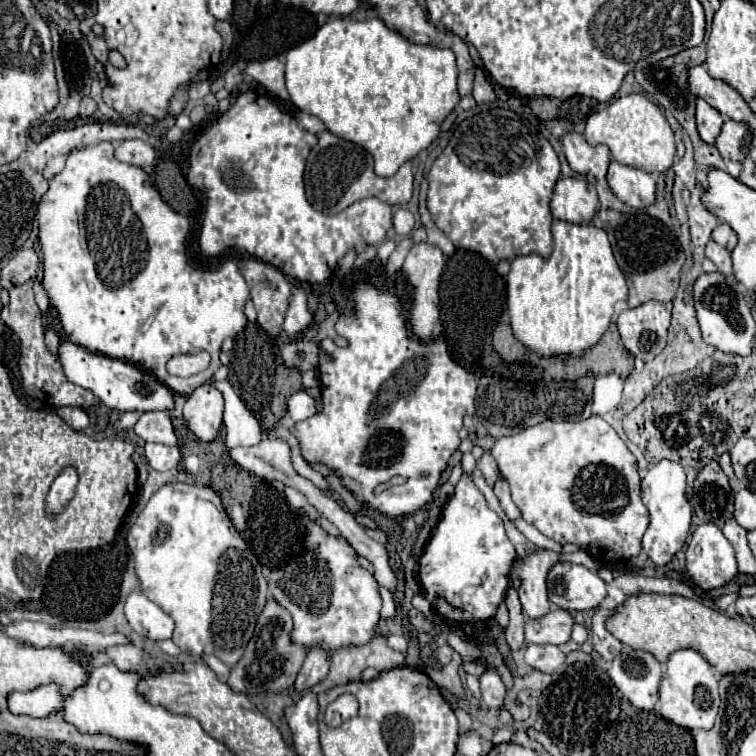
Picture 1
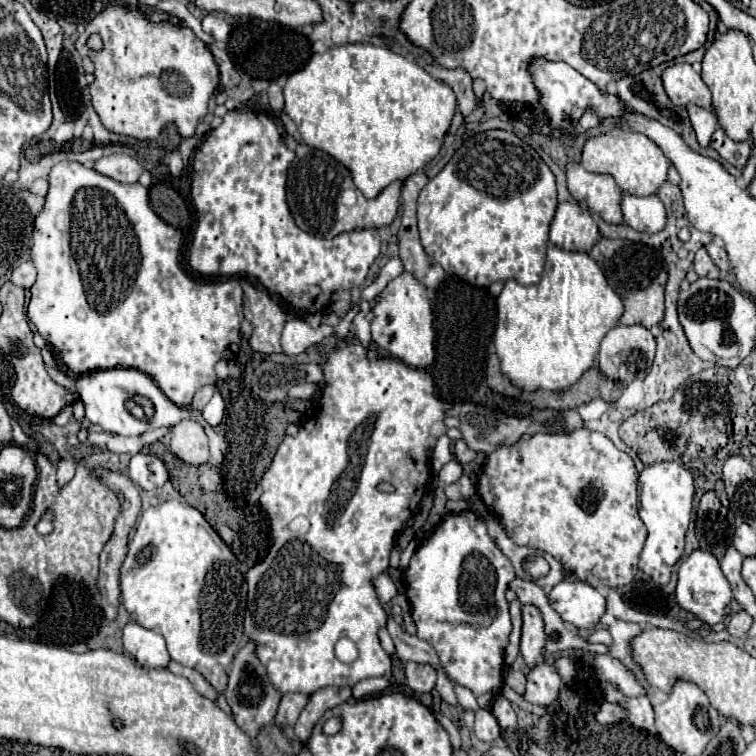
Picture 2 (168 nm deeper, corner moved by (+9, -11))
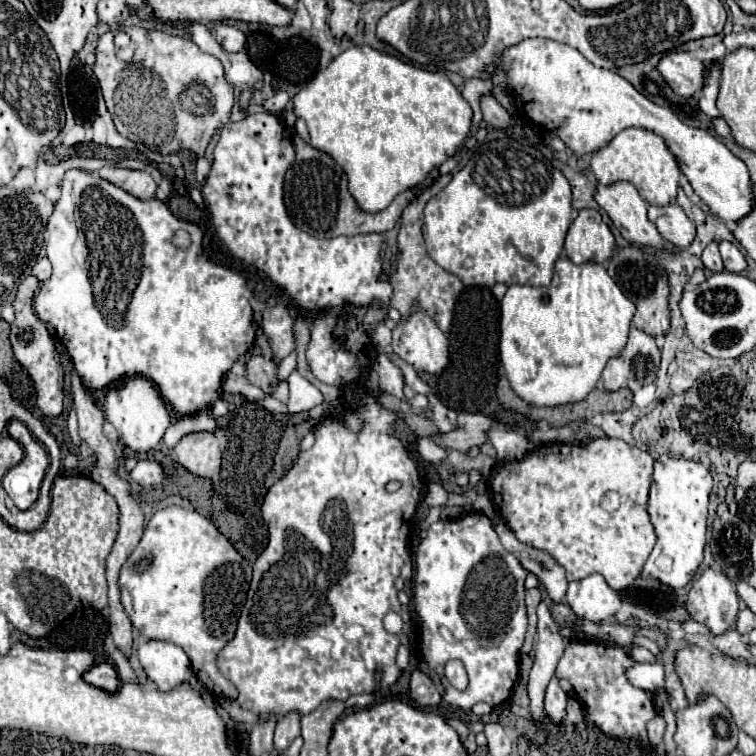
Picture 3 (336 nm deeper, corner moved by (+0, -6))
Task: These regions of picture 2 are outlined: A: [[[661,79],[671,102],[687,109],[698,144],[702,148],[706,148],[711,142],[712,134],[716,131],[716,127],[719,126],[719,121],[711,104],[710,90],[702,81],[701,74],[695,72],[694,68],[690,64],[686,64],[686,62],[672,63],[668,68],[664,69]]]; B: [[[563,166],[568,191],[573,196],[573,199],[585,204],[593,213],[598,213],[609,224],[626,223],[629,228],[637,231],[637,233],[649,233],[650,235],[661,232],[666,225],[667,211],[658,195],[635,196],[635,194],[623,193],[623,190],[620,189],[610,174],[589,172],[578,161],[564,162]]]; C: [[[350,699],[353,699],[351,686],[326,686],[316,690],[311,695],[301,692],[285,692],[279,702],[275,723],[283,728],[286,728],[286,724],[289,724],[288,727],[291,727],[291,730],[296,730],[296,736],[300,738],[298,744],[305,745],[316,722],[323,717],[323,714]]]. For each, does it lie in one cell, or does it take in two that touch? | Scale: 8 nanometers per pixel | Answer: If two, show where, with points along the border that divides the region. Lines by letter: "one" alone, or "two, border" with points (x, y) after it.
A: two, border (685, 107), (689, 103), (695, 103), (714, 113)
B: two, border (622, 192), (619, 199), (619, 208), (623, 222)
C: two, border (310, 695), (296, 721), (290, 726)

